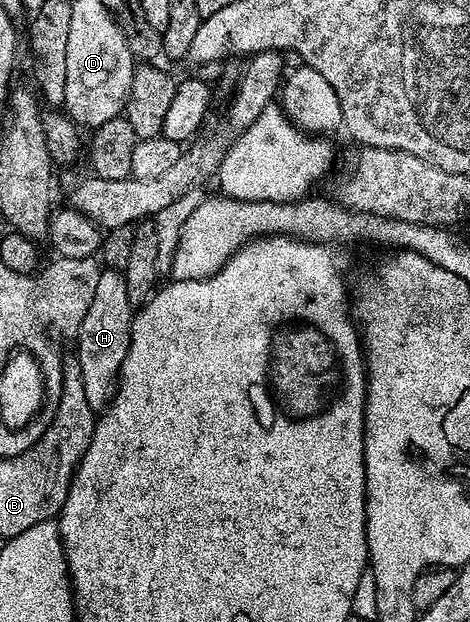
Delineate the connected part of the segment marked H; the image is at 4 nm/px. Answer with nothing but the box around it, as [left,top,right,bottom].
[75,268,132,412]

